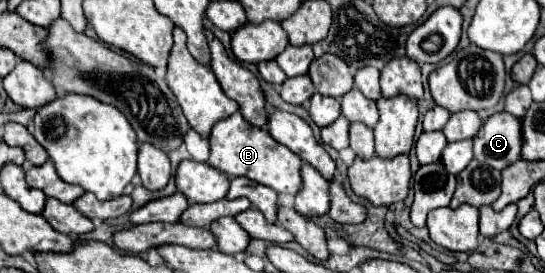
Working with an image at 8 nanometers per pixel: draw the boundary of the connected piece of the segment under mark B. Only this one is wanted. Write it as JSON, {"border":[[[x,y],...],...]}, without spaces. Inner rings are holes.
{"border":[[[235,112],[233,116],[213,126],[209,144],[211,144],[209,164],[221,170],[223,174],[227,174],[229,178],[243,176],[257,184],[265,184],[277,192],[287,192],[287,194],[297,194],[303,186],[303,180],[301,180],[303,160],[299,156],[293,156],[289,148],[273,140],[267,130],[249,124],[239,112]]]}

